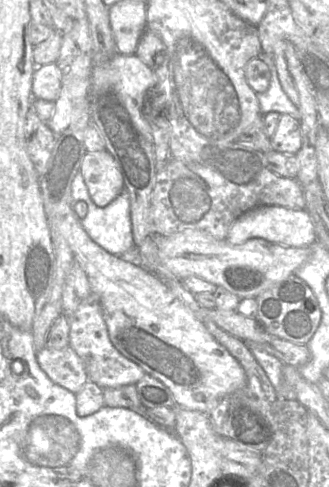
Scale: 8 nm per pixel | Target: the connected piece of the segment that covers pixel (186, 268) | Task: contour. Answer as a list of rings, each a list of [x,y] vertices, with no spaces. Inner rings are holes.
[[[188,229],[168,236],[150,235],[143,243],[120,257],[148,269],[163,280],[181,281],[188,277],[199,277],[242,299],[257,297],[262,291],[285,280],[307,261],[311,252],[310,247],[276,244],[263,238],[253,238],[241,244],[231,244],[224,239],[217,240],[204,231]]]

